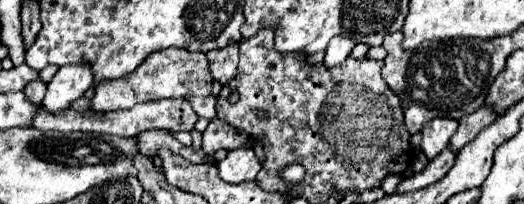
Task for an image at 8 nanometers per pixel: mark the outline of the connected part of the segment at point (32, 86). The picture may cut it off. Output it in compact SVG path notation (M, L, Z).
M37 78L37 80L29 82L29 84L23 88L23 92L27 94L29 100L35 100L35 104L41 104L41 100L43 100L43 96L45 96L45 88L47 88L47 84Z

